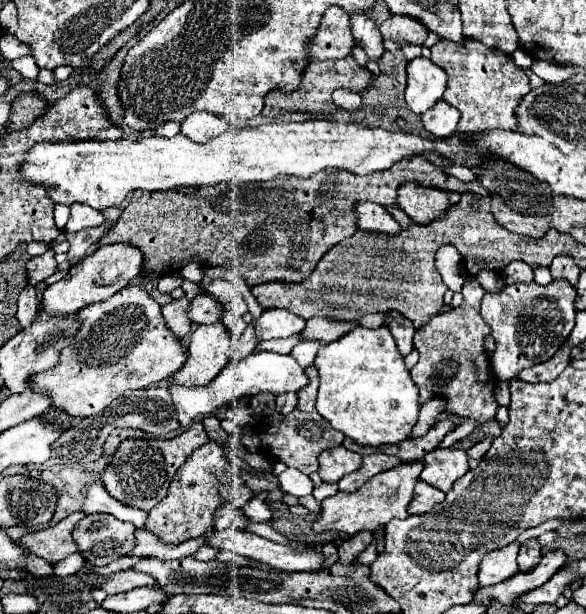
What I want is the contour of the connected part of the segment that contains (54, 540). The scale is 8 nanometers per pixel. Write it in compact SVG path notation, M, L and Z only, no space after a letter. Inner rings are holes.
M73 512L65 520L61 520L59 524L55 524L51 528L45 528L37 534L23 536L23 544L31 552L35 552L43 560L47 560L49 564L57 564L77 550L75 540L71 538L71 530L83 516L85 514L81 514L81 512Z

